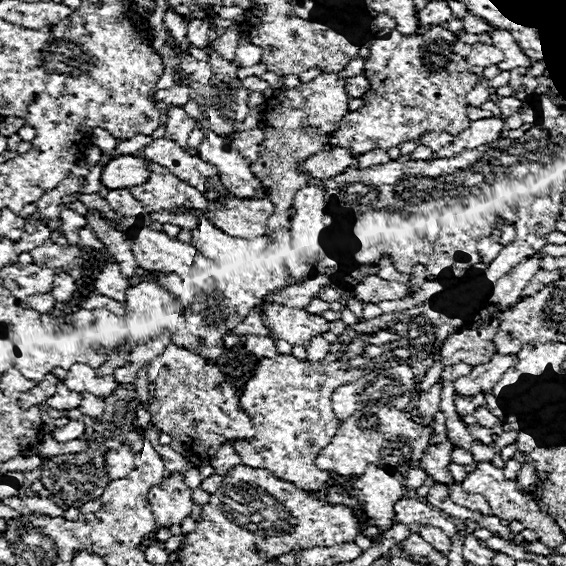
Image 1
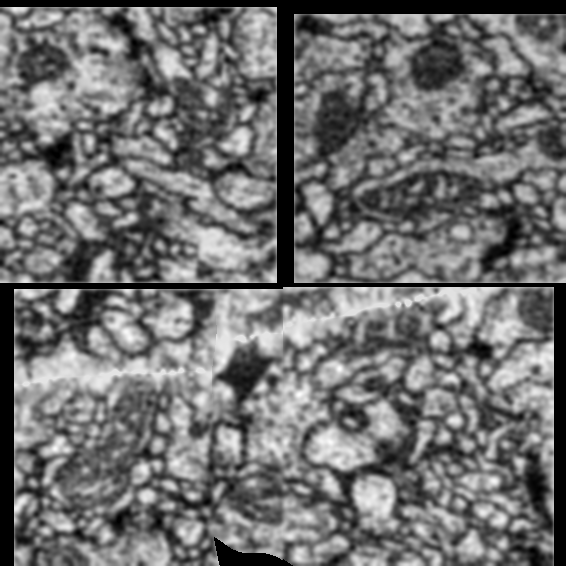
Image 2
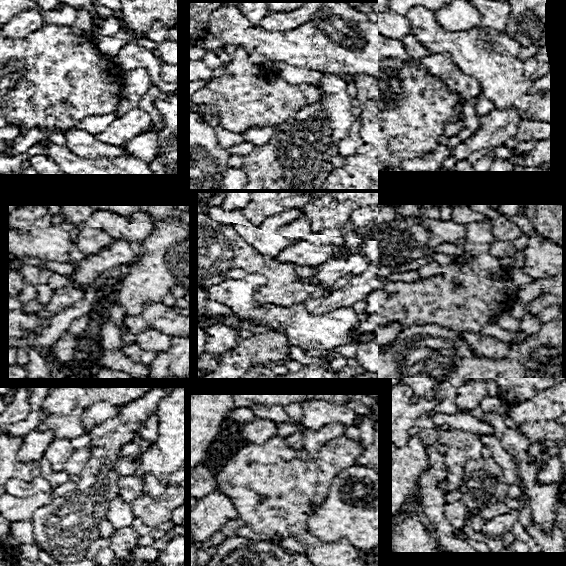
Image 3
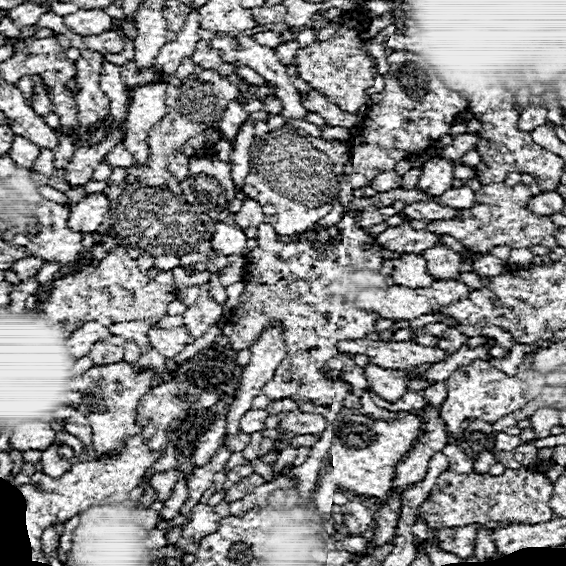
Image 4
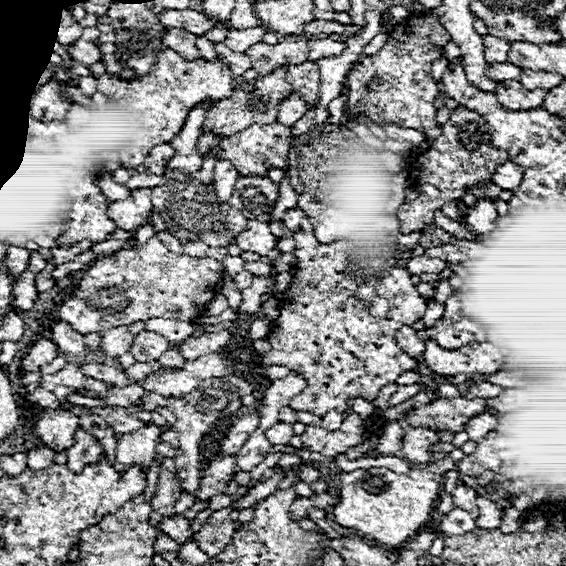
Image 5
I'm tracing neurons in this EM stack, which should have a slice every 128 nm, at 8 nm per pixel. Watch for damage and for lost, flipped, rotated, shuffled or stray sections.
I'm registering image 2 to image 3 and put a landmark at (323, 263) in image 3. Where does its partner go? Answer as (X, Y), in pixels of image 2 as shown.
(318, 216)

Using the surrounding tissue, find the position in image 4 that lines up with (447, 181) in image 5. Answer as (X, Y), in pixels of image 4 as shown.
(403, 130)

